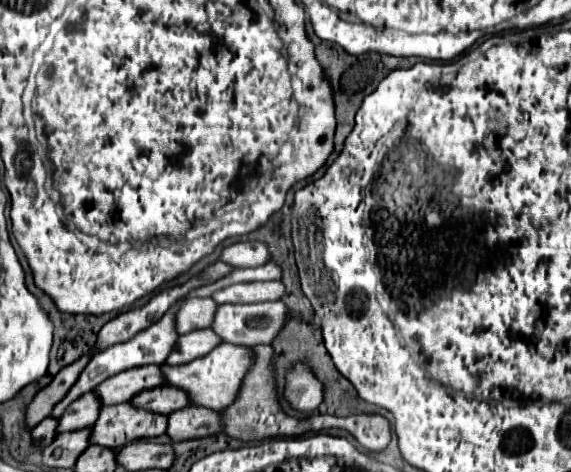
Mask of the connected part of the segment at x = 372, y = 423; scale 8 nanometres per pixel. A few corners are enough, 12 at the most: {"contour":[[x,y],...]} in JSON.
{"contour":[[378,413],[338,419],[318,415],[318,431],[350,431],[368,451],[390,443],[390,421]]}

